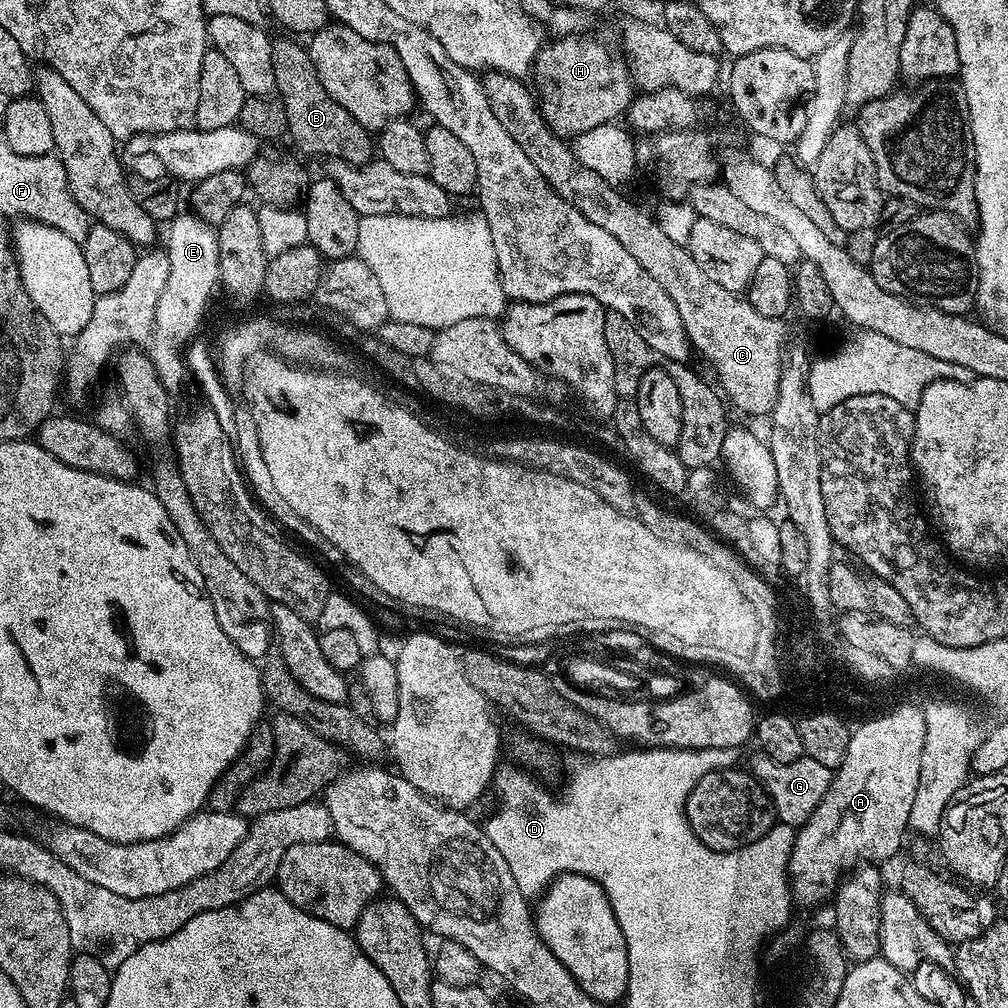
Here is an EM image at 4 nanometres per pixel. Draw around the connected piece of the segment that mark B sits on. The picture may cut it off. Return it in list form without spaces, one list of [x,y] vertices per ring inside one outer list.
[[[272,40],[272,61],[274,62],[274,82],[276,83],[275,95],[282,102],[286,110],[288,123],[288,136],[296,143],[300,152],[308,156],[324,156],[333,160],[345,160],[347,164],[367,164],[374,156],[374,136],[367,128],[353,118],[350,110],[338,106],[330,94],[326,94],[326,86],[318,78],[318,70],[314,70],[314,62],[310,58],[307,47],[303,43],[295,44],[292,40]]]

